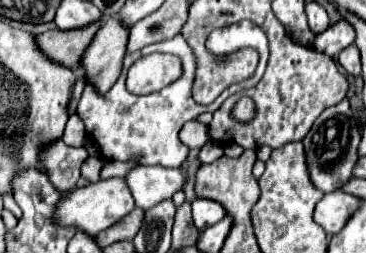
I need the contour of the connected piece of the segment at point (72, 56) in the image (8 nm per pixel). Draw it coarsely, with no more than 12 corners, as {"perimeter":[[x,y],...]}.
{"perimeter":[[99,23],[35,35],[47,59],[81,73]]}

